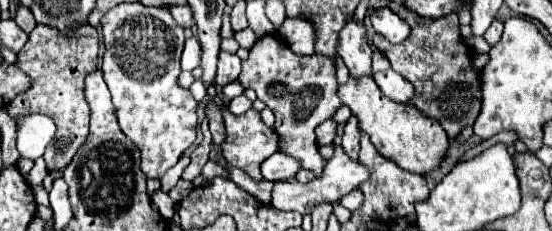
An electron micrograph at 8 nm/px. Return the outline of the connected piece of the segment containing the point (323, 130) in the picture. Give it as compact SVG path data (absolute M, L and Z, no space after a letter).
M326 120L316 128L316 138L318 142L334 142L336 138L336 122L334 120Z

